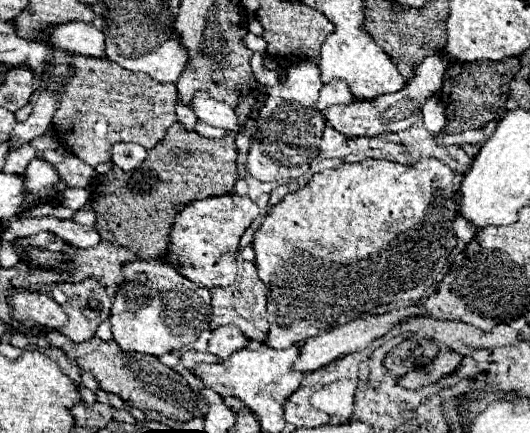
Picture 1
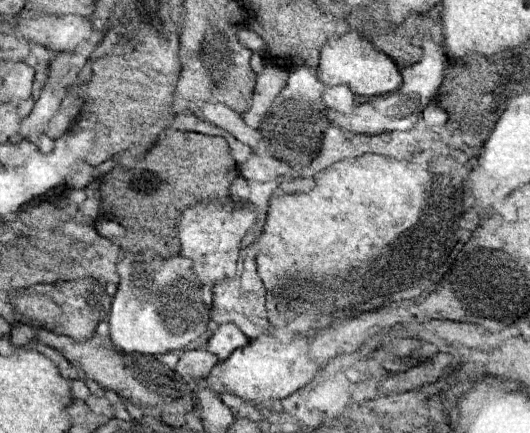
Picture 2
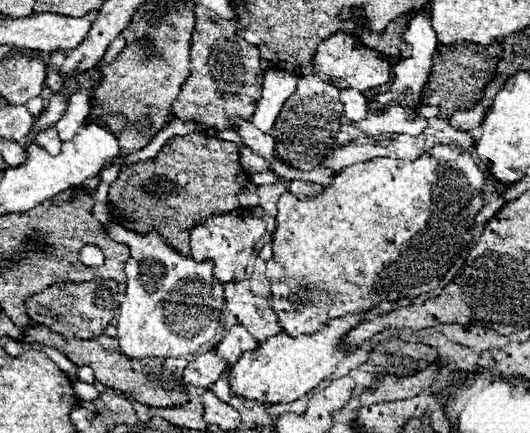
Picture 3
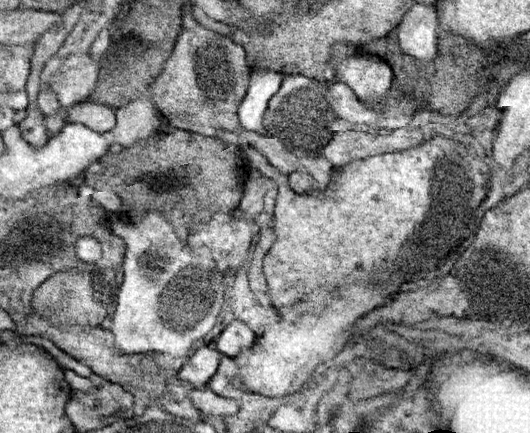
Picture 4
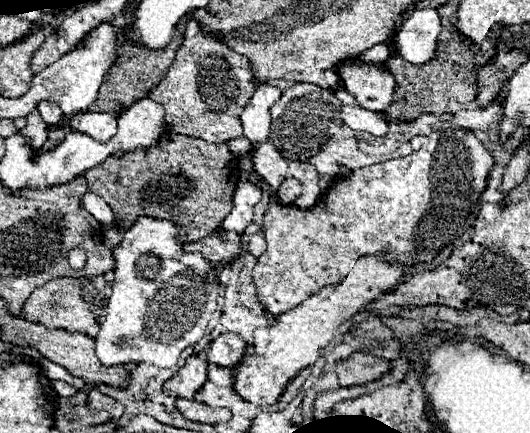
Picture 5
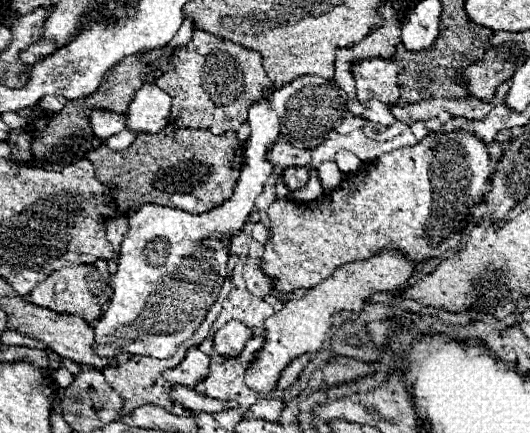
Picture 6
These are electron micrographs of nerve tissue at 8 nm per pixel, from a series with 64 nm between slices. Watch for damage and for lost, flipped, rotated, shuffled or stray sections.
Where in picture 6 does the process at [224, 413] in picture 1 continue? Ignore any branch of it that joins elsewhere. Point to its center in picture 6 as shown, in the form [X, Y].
[188, 397]

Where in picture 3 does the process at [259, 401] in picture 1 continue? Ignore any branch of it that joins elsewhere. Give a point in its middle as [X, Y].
[285, 368]

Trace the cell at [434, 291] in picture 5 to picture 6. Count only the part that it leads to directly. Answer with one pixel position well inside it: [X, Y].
[495, 270]

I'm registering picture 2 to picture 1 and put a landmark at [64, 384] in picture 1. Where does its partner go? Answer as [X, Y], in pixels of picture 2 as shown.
[64, 384]

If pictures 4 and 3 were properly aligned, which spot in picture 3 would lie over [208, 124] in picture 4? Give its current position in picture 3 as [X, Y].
[223, 126]

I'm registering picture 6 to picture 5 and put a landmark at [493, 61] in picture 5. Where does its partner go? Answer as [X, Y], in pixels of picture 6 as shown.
[489, 70]

